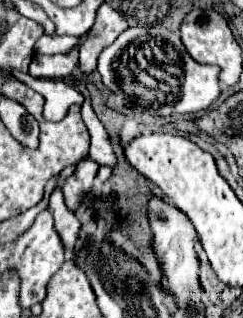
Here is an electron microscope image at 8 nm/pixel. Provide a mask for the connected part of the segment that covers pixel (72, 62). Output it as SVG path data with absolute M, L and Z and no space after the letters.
M83 37L79 39L79 45L75 45L69 53L59 55L37 55L29 65L31 77L43 77L43 79L65 79L73 73L79 61L79 47L83 43Z

